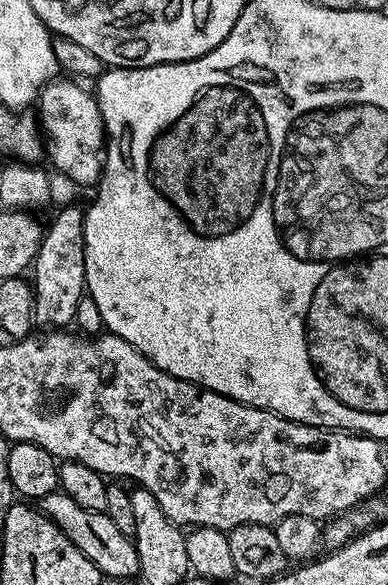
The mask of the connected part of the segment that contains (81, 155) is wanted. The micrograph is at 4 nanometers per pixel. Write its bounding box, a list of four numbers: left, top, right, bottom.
[39,75,106,186]

